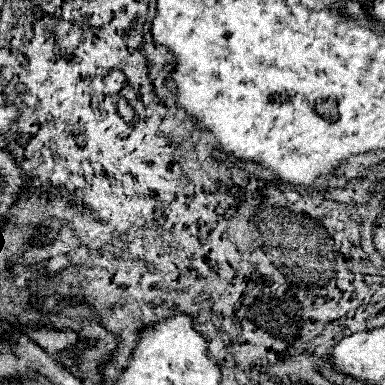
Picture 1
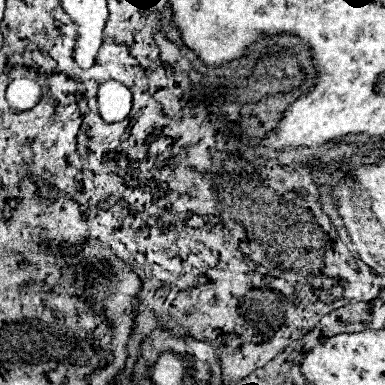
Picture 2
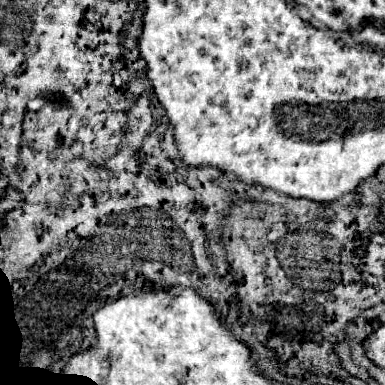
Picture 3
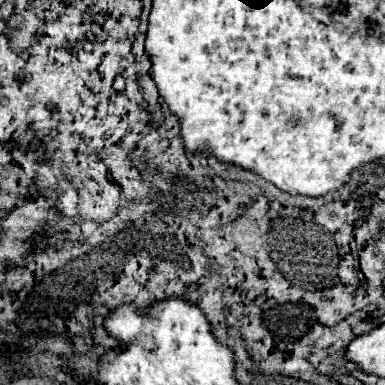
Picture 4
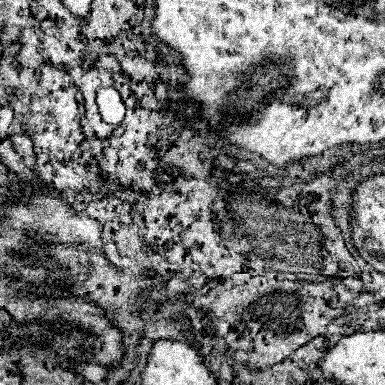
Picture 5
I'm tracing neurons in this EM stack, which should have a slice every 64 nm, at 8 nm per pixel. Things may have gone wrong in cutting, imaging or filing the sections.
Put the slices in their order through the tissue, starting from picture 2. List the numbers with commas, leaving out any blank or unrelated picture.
2, 5, 1, 4, 3

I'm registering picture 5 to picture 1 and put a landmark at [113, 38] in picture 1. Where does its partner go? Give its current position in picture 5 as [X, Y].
[105, 38]

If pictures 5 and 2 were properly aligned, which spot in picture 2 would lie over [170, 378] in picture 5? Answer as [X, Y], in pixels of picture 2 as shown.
[162, 378]

